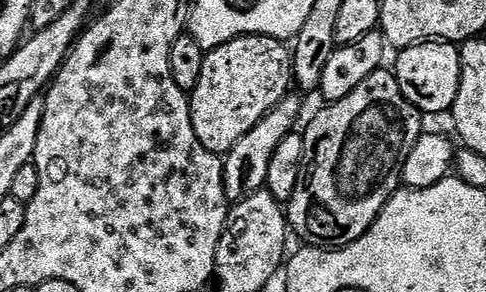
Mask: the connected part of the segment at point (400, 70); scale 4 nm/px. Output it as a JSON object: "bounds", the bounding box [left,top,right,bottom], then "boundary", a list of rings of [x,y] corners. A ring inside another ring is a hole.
{"bounds":[392,40,460,113],"boundary":[[[427,40],[413,44],[397,53],[398,61],[392,65],[404,98],[419,113],[446,112],[453,109],[456,94],[460,90],[460,48],[457,43]]]}

